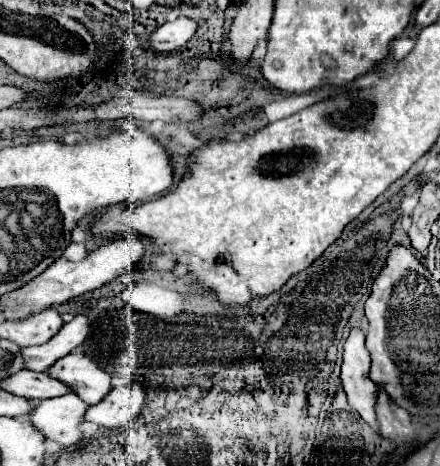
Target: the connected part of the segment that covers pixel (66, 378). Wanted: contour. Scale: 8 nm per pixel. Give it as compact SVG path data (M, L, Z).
M67 354L47 372L65 382L85 404L97 404L111 390L111 376L85 354Z

